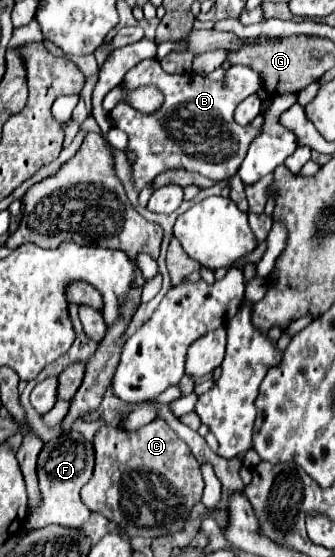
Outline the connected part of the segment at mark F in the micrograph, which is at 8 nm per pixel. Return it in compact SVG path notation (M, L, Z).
M70 431L66 435L48 441L38 455L38 479L42 491L42 505L28 515L24 527L32 531L56 523L56 525L80 529L92 515L92 511L88 511L88 507L80 499L80 489L84 487L84 483L88 483L92 471L94 471L94 447L80 433Z

